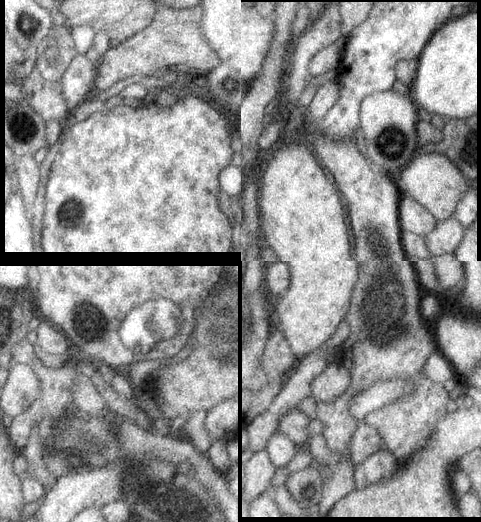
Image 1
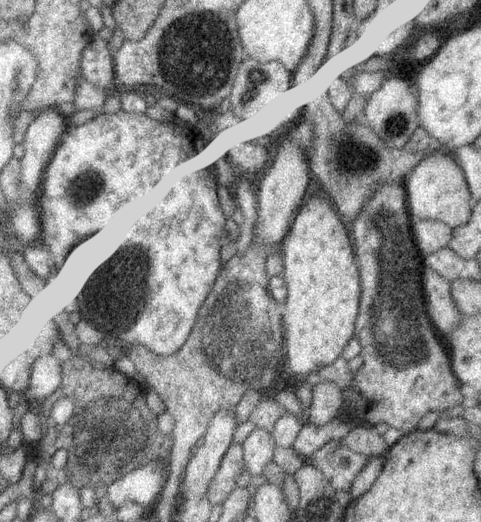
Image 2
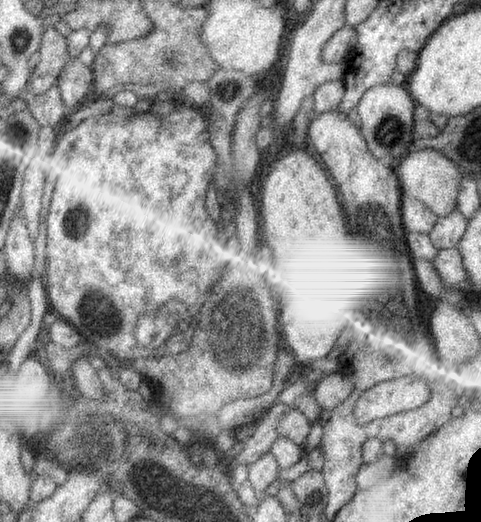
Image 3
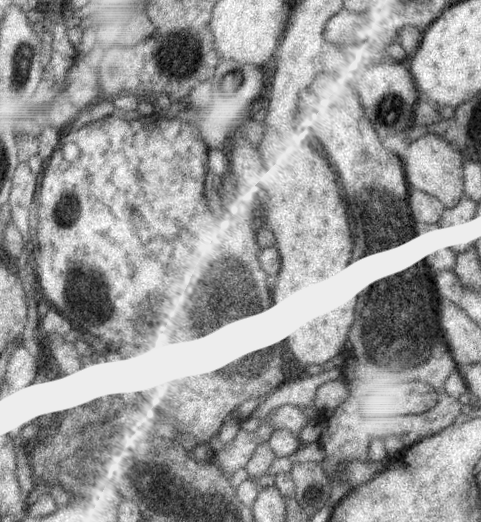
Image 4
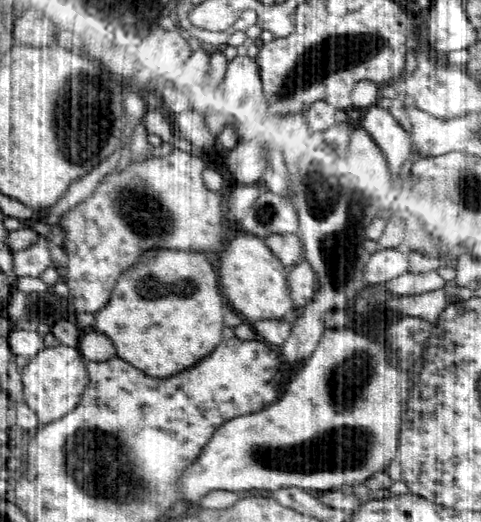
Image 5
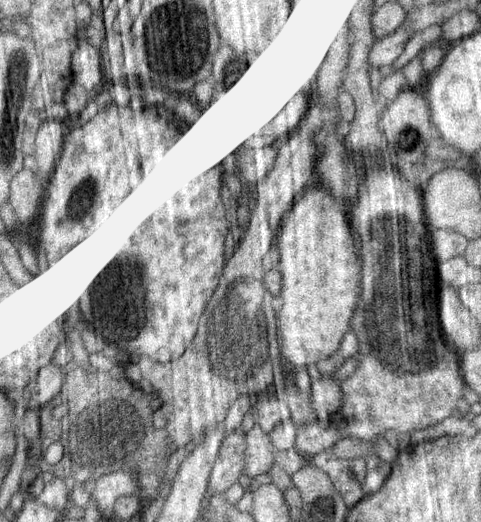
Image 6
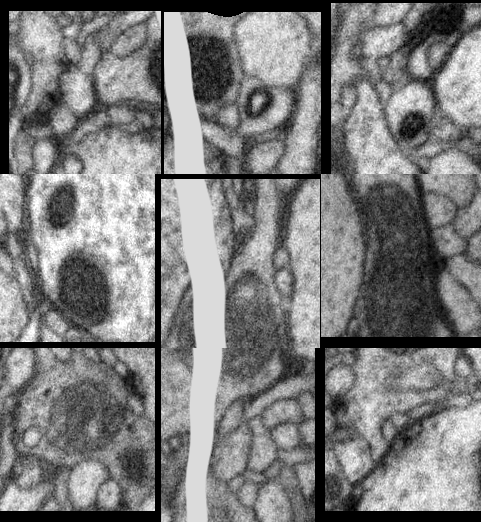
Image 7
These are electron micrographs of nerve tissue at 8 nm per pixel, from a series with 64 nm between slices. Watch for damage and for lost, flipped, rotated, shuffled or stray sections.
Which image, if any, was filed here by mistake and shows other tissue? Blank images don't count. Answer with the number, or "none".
5

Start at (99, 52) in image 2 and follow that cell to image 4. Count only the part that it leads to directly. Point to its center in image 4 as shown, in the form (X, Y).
(83, 82)

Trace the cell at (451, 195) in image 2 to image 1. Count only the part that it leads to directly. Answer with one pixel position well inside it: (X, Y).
(431, 180)

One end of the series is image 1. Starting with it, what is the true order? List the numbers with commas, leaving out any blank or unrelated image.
1, 3, 4, 7, 6, 2

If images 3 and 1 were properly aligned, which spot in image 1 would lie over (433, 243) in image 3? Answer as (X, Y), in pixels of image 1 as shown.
(433, 246)

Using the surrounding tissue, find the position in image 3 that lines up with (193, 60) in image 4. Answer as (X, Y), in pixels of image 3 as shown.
(195, 62)

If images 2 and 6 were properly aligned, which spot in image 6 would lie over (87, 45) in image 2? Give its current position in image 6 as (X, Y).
(82, 42)

